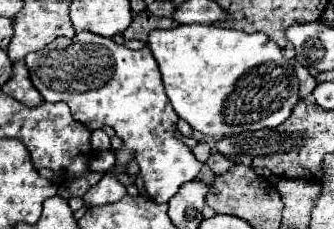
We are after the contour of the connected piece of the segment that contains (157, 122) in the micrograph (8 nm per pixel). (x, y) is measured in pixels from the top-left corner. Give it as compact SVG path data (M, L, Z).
M90 31L76 33L74 39L56 39L50 45L46 45L40 51L26 55L26 67L30 71L32 83L40 92L45 101L56 103L64 101L72 109L72 117L80 123L84 123L88 129L100 129L104 125L110 125L116 129L116 135L122 139L122 147L116 151L116 163L113 171L107 172L101 180L88 189L86 193L86 205L108 205L114 201L120 201L127 194L126 187L118 181L118 175L124 173L124 167L130 161L136 161L140 165L140 175L146 185L146 193L156 203L168 203L174 193L178 193L178 187L190 179L196 179L200 169L204 167L202 161L198 161L192 153L192 149L176 135L176 121L178 115L174 109L170 109L170 99L166 97L164 85L162 85L162 73L158 73L158 63L154 61L148 47L140 51L132 51L124 45L116 45L108 37L94 35Z

